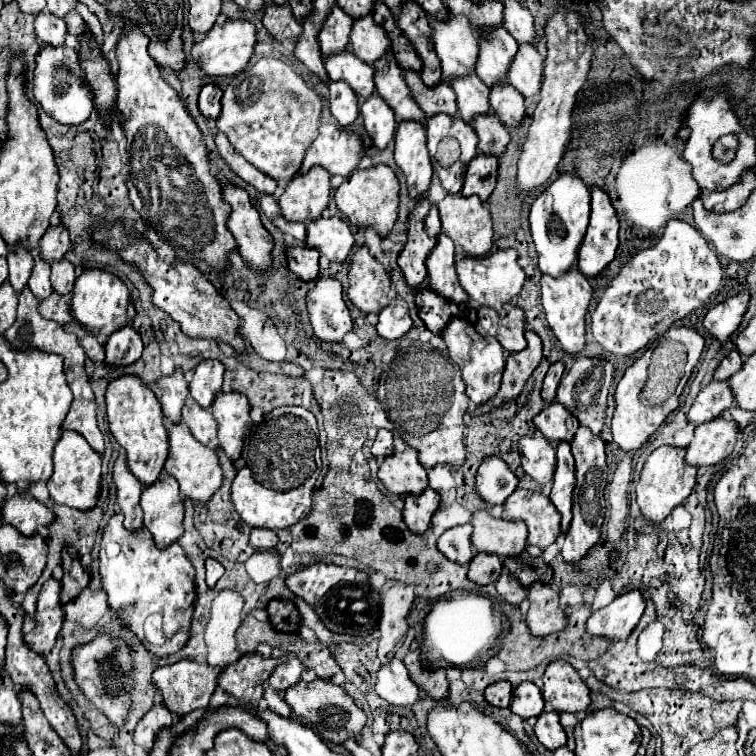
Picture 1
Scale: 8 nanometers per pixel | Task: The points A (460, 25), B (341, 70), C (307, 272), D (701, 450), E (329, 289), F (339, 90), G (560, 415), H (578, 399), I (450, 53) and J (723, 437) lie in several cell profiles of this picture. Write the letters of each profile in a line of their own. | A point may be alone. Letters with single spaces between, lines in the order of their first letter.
A I
B
C
D J
E
F
G
H

